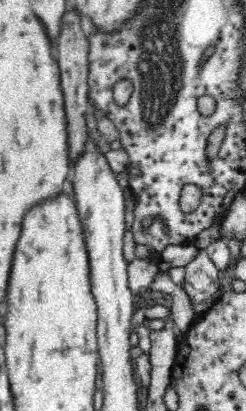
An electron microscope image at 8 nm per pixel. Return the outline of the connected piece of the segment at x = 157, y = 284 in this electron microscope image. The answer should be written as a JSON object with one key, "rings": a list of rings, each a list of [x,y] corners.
{"rings":[[[157,274],[150,285],[150,291],[159,291],[166,293],[170,297],[171,315],[174,323],[178,326],[179,331],[186,332],[198,317],[196,310],[194,310],[194,302],[192,296],[186,292],[184,286],[180,284],[175,285],[168,281],[162,281]]]}

